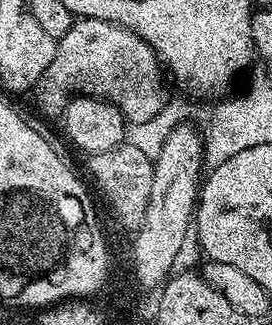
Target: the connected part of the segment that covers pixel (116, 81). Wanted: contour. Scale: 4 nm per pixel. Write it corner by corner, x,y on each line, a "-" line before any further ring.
78,17
74,26
68,31
68,35
57,38
57,43
56,55
52,55
52,63
48,63
48,71
44,71
36,86
38,105
48,116
57,118
65,113
70,98
79,95
100,97
112,103
130,125
145,123
147,119
160,115
168,100
164,66
159,61
154,48
144,39
140,39
140,35
128,31
123,25
115,25
113,21
95,17

